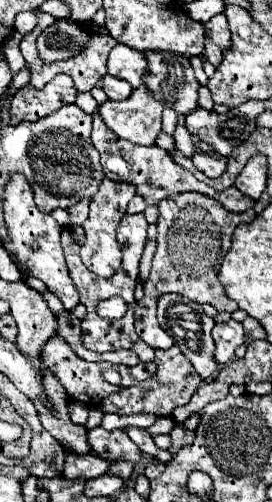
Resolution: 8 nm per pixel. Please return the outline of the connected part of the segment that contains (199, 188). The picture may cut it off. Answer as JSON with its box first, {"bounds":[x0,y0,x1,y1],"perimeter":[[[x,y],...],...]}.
{"bounds":[92,114,254,212],"perimeter":[[[92,114],[92,144],[96,146],[96,150],[100,152],[100,164],[104,168],[104,174],[112,180],[120,180],[120,182],[132,182],[138,190],[138,194],[146,200],[146,204],[158,204],[160,200],[164,198],[170,198],[174,194],[180,194],[180,192],[200,192],[200,194],[206,194],[210,198],[216,198],[228,212],[246,212],[248,208],[254,206],[254,200],[244,196],[238,188],[230,186],[228,190],[224,192],[216,192],[212,190],[210,186],[206,186],[204,182],[198,182],[194,178],[192,172],[188,172],[186,168],[174,164],[174,160],[170,158],[170,154],[158,146],[140,146],[140,144],[132,144],[132,142],[126,142],[122,138],[118,138],[106,124],[104,120],[100,118],[100,114]]]}

